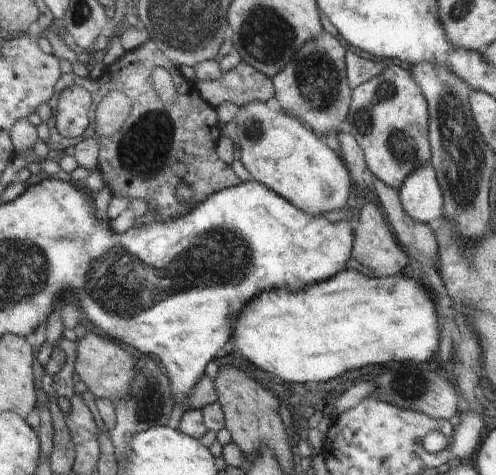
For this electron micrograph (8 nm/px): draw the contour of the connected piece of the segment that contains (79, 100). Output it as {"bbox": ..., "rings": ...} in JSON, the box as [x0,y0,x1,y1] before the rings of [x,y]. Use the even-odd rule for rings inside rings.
{"bbox":[57,85,94,136],"rings":[[[78,85],[59,93],[57,129],[63,136],[81,136],[91,125],[89,114],[94,105],[94,94]],[[63,94],[63,96],[61,96]]]}

